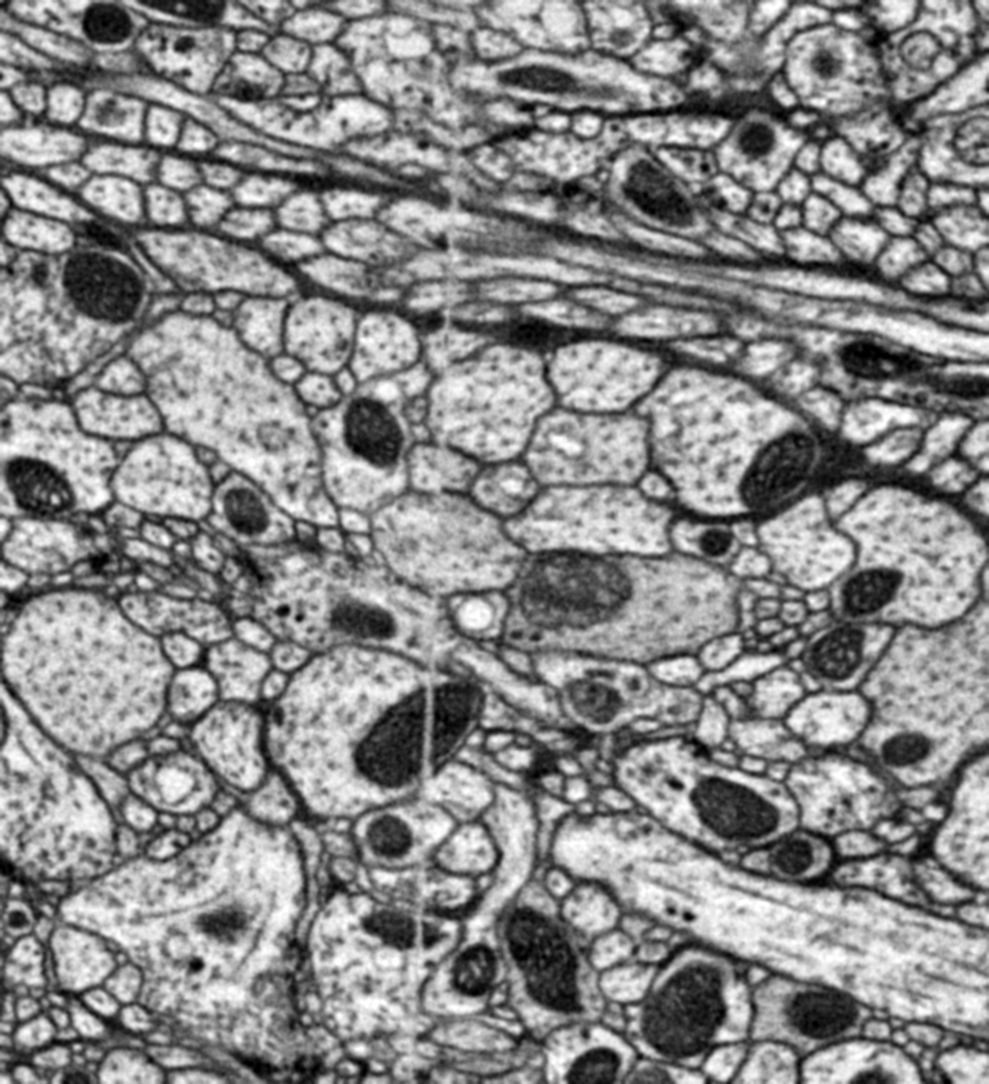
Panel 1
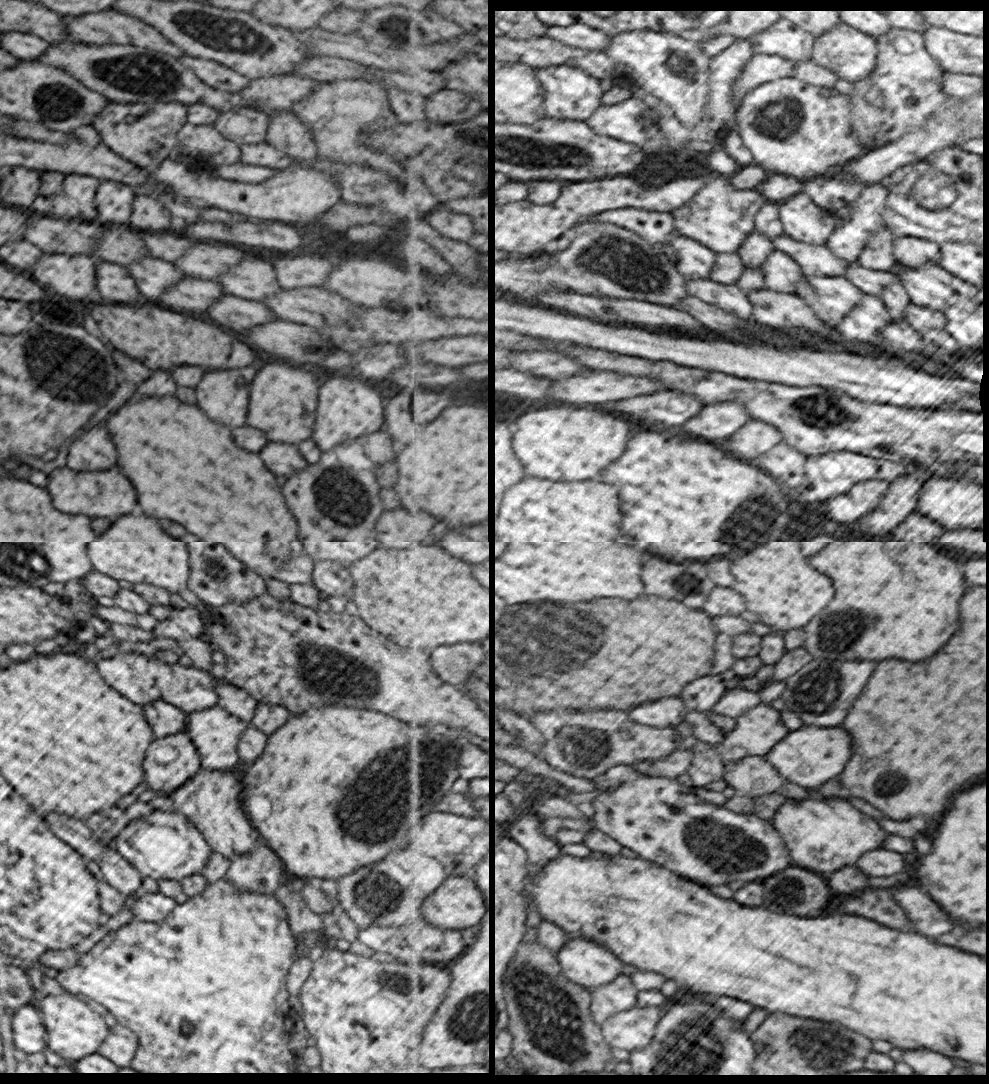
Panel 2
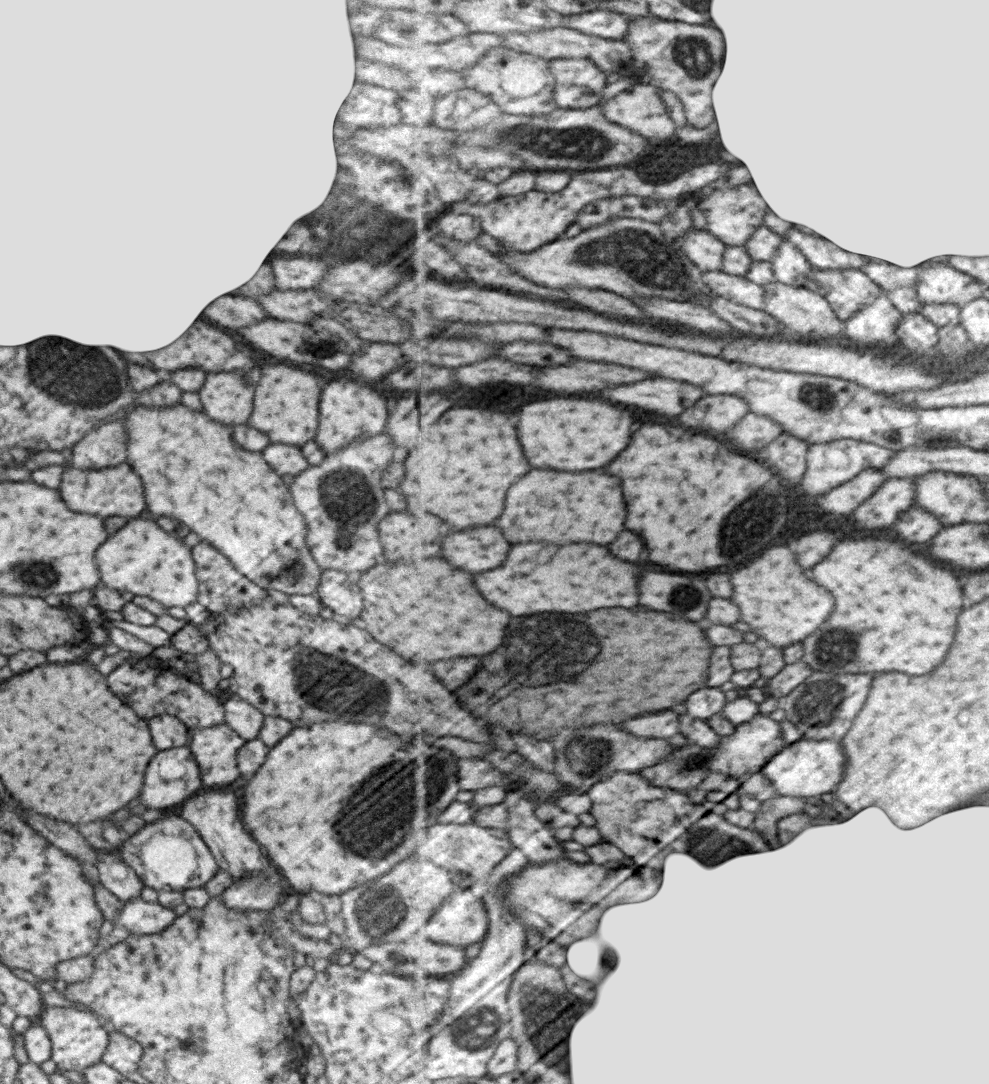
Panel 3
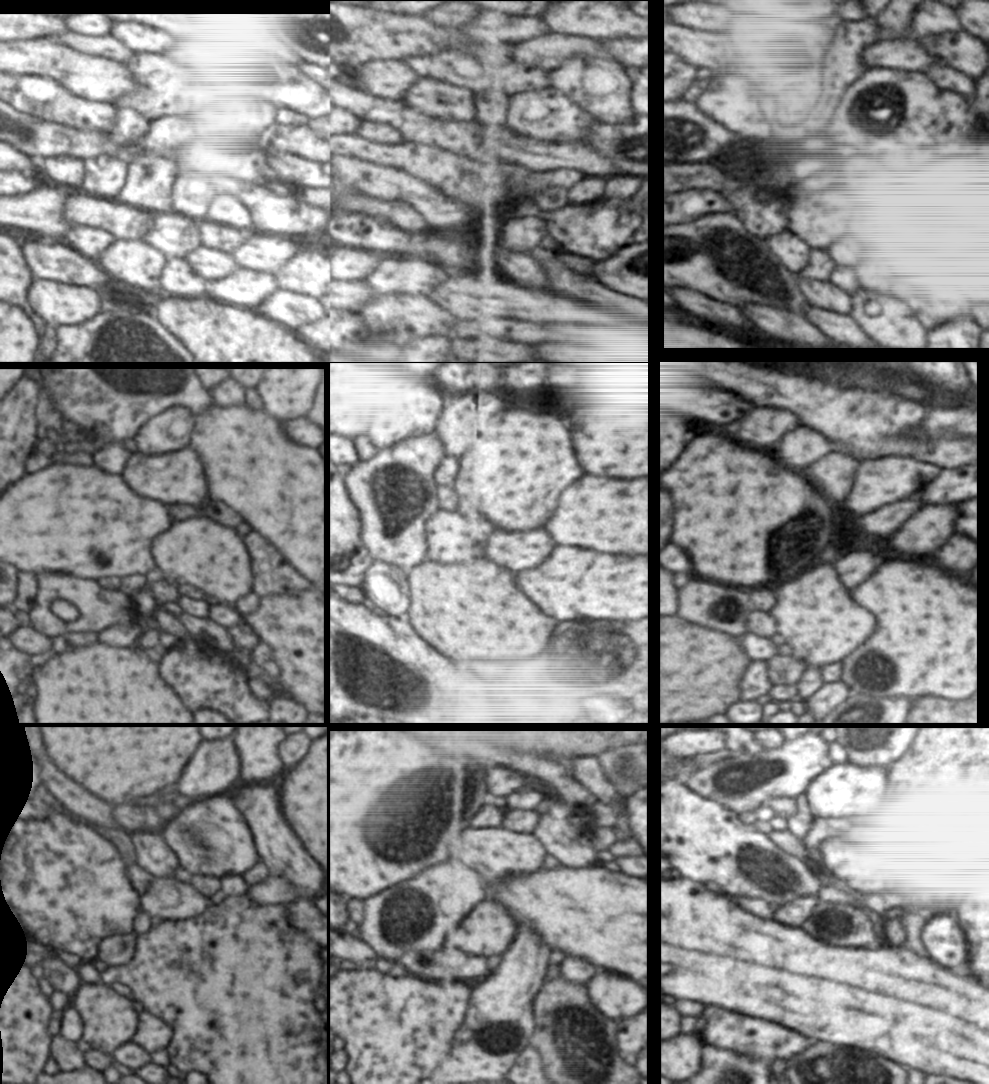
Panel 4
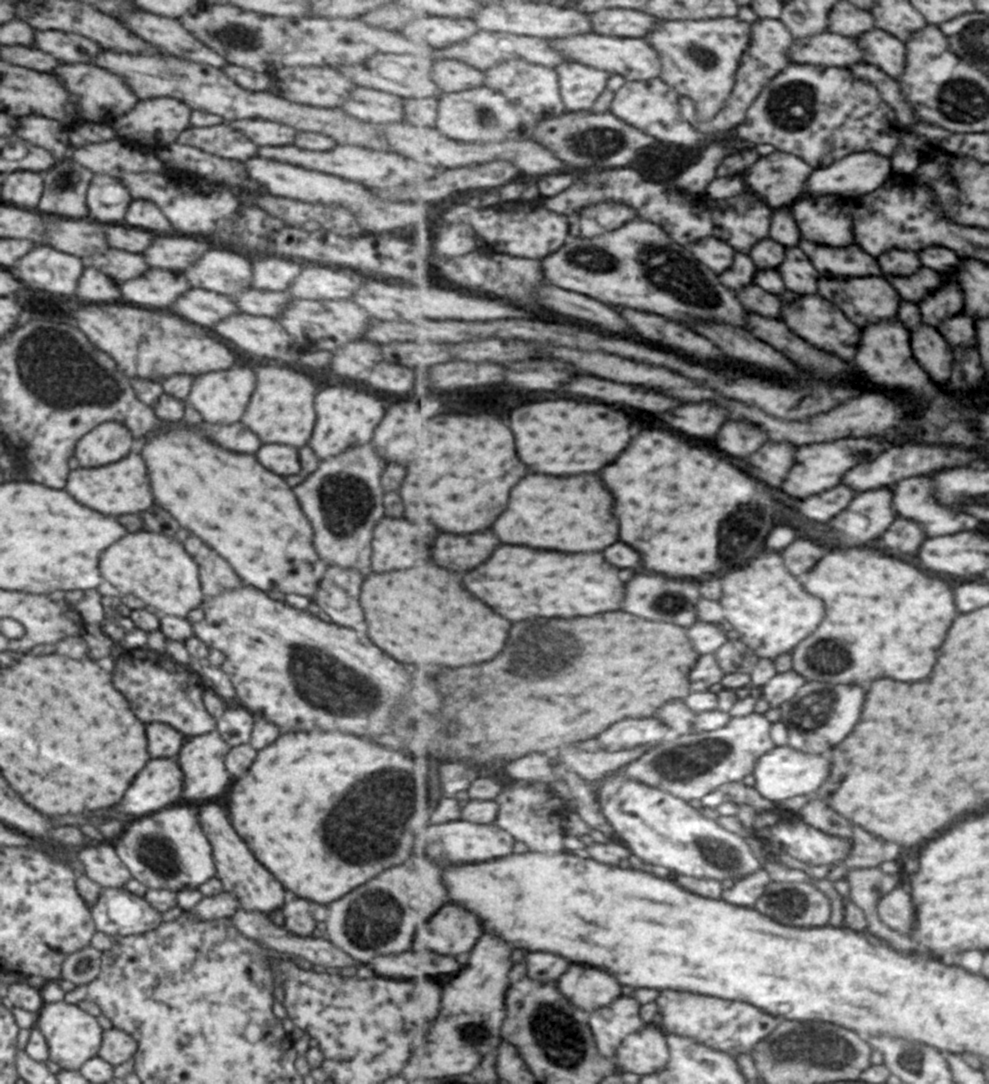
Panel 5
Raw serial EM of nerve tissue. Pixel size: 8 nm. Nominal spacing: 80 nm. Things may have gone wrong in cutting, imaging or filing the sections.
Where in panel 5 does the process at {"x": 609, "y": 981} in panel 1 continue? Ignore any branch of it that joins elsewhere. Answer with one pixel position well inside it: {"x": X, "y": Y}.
{"x": 648, "y": 1051}

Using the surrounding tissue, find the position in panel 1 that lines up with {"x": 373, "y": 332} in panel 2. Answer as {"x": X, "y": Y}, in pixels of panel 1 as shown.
{"x": 410, "y": 267}

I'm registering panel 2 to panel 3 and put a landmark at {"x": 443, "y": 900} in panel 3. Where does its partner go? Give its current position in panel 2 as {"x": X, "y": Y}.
{"x": 437, "y": 889}

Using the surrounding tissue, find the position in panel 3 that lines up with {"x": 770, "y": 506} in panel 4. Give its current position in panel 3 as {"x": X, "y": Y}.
{"x": 718, "y": 494}

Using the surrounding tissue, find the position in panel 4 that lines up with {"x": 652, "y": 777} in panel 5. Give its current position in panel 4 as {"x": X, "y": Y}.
{"x": 702, "y": 790}

